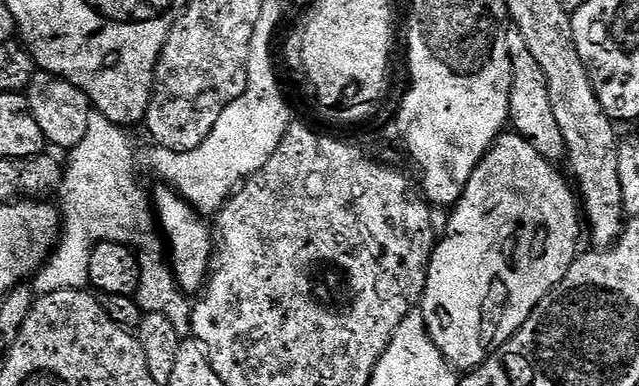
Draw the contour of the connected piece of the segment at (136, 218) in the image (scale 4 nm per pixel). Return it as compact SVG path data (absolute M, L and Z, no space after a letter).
M90 109L87 116L87 132L83 140L75 149L68 151L66 161L61 175L59 195L59 237L57 245L49 260L41 265L32 279L31 286L38 295L50 294L51 292L67 292L68 290L86 289L89 281L89 261L91 252L101 242L114 242L132 248L137 255L137 264L141 271L140 293L145 293L145 302L149 305L150 311L167 316L171 324L177 329L178 335L185 336L190 333L189 316L191 313L191 302L188 297L179 289L176 278L166 255L157 247L159 234L155 229L155 222L152 217L145 218L149 210L149 202L145 199L145 190L137 183L133 175L133 138L129 135L128 129L119 127L99 113L98 110Z

